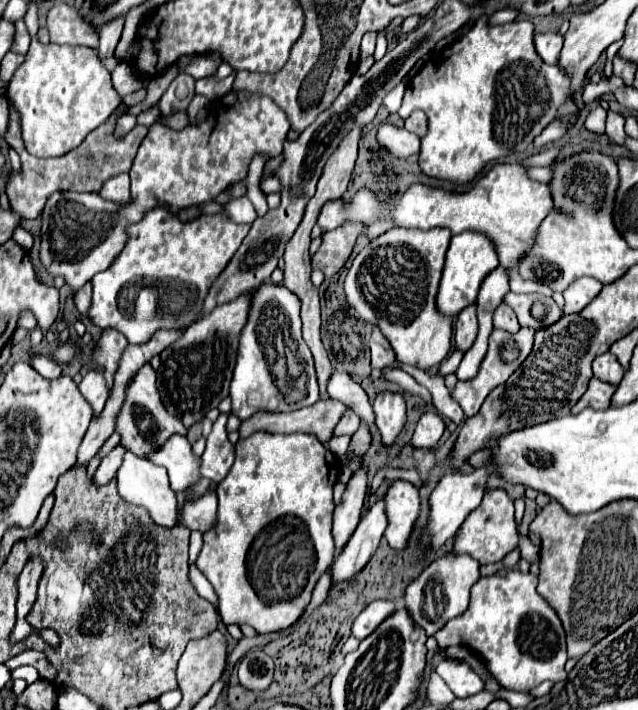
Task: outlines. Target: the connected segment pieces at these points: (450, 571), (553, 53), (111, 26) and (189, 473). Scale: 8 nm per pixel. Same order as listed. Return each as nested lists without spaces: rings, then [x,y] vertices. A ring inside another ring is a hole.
[[[444,552],[440,558],[436,558],[432,564],[428,564],[422,574],[406,588],[406,608],[412,616],[412,620],[426,630],[428,636],[434,634],[434,630],[440,630],[450,618],[462,614],[470,602],[470,588],[472,584],[482,578],[480,564],[468,556],[468,554],[456,554],[456,552]]]
[[[546,32],[546,34],[536,34],[534,38],[536,50],[538,54],[542,54],[542,60],[556,64],[562,52],[562,44],[564,44],[564,36],[556,34],[556,32]]]
[[[116,18],[114,22],[108,22],[102,28],[102,32],[100,32],[100,46],[98,46],[98,54],[102,58],[112,58],[114,56],[116,44],[118,44],[120,34],[122,34],[122,28],[124,28],[124,18]]]
[[[172,434],[160,448],[146,454],[146,458],[168,470],[170,486],[174,492],[184,492],[200,478],[200,460],[194,458],[192,446],[182,434]]]

